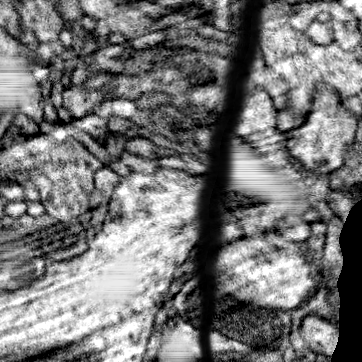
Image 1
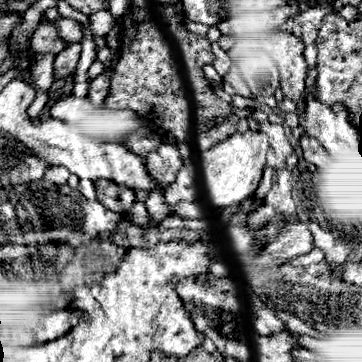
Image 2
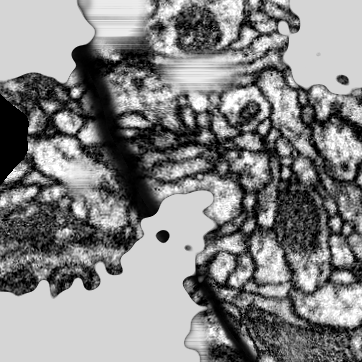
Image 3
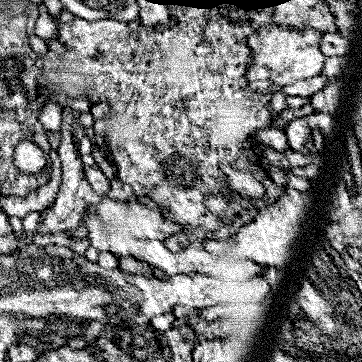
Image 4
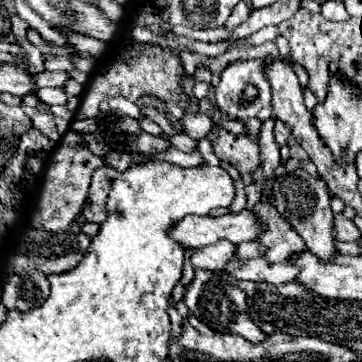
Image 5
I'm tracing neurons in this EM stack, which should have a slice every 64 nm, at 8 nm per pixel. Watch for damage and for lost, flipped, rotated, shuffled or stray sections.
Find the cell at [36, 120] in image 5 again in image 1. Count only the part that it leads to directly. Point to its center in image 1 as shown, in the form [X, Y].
[31, 103]

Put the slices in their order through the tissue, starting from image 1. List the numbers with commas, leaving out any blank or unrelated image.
1, 5, 3, 2, 4

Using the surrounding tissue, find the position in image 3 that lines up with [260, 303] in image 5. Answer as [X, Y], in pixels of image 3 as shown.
[251, 318]

